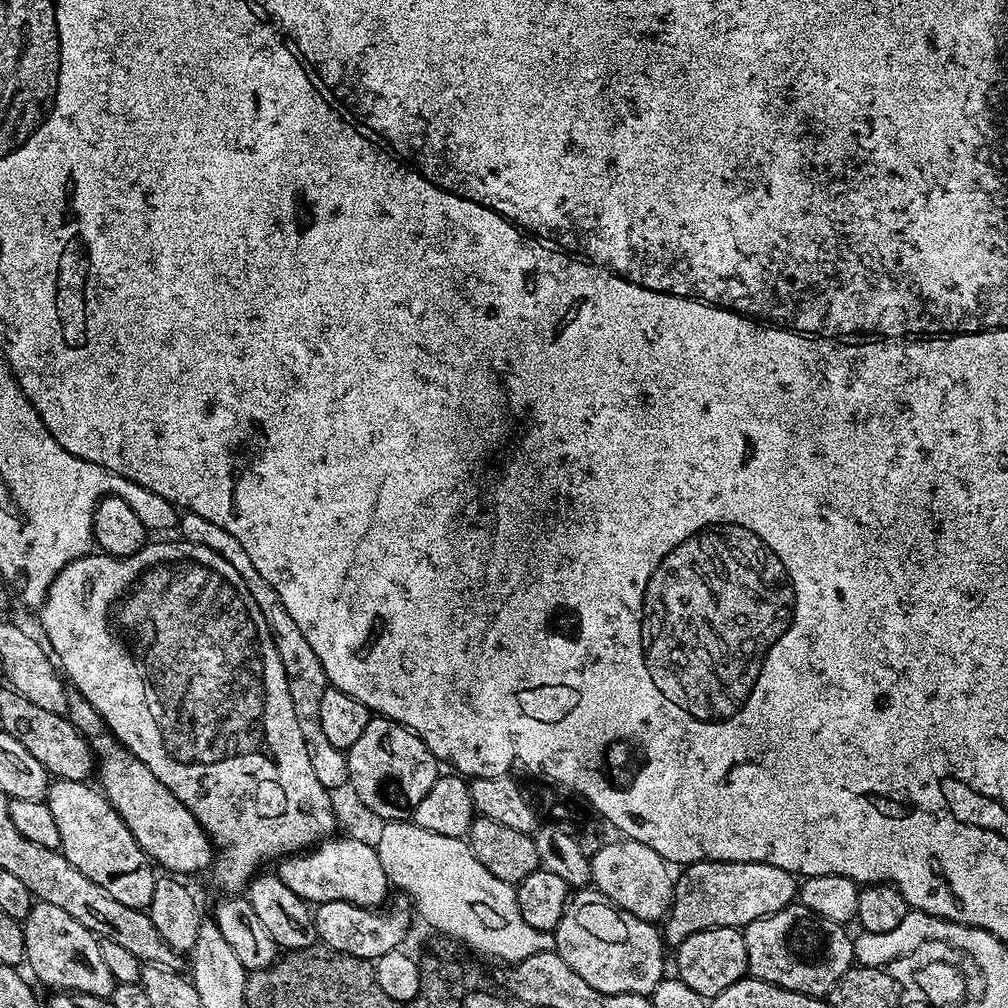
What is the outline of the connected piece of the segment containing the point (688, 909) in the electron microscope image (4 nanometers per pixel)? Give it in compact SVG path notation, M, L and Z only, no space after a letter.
M699 860L697 864L687 865L681 876L677 875L672 890L672 907L662 924L662 936L669 945L679 946L690 934L707 928L739 928L761 920L763 916L774 914L798 896L798 880L791 872L778 866L758 862L734 862L733 860Z

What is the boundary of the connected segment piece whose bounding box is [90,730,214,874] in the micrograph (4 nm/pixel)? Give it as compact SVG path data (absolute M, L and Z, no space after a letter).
M104 730L99 731L94 734L91 733L90 736L94 760L98 765L98 776L100 772L99 791L104 793L104 797L114 806L114 810L118 810L122 822L126 822L130 834L134 834L138 846L142 846L142 850L147 854L148 859L152 861L153 865L159 866L161 869L164 867L163 871L165 873L207 873L214 860L214 845L208 839L208 831L200 825L198 818L194 818L194 814L190 814L190 810L186 810L186 806L182 806L182 802L178 802L178 798L174 798L174 794L154 775L150 770L150 766L142 763L115 736Z

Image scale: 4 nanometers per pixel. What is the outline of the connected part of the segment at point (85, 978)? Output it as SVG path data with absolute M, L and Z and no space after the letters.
M33 903L30 914L22 921L24 929L24 959L32 972L48 990L81 992L91 996L111 997L116 989L117 977L112 977L112 968L100 949L101 941L96 933L82 926L78 918L70 918L62 906Z

